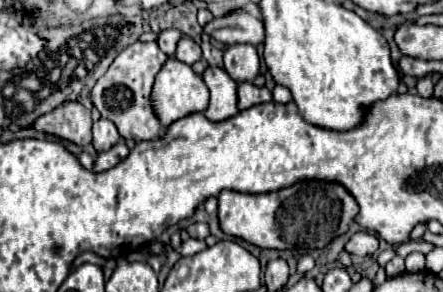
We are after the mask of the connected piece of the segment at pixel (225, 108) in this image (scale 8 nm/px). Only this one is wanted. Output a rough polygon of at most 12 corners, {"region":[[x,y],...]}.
{"region":[[219,67],[203,81],[211,91],[205,117],[213,123],[239,113],[237,83]]}

